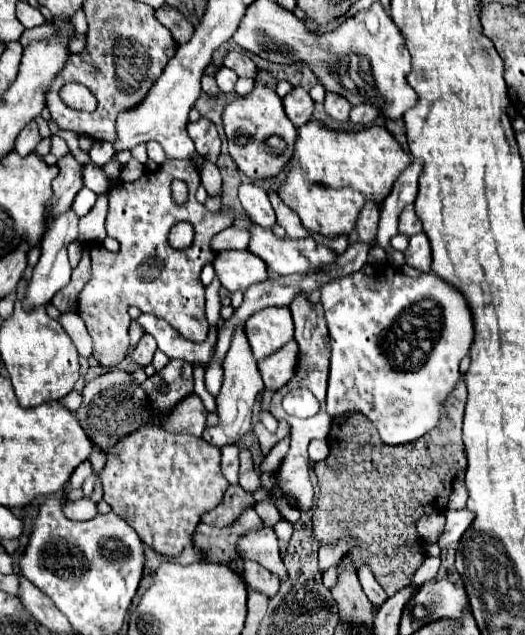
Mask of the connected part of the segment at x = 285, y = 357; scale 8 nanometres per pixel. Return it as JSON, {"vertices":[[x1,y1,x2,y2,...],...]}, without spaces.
{"vertices":[[289,341,283,349,259,361,259,371,265,383,265,389,277,391,281,389,295,373,297,363,297,343]]}

